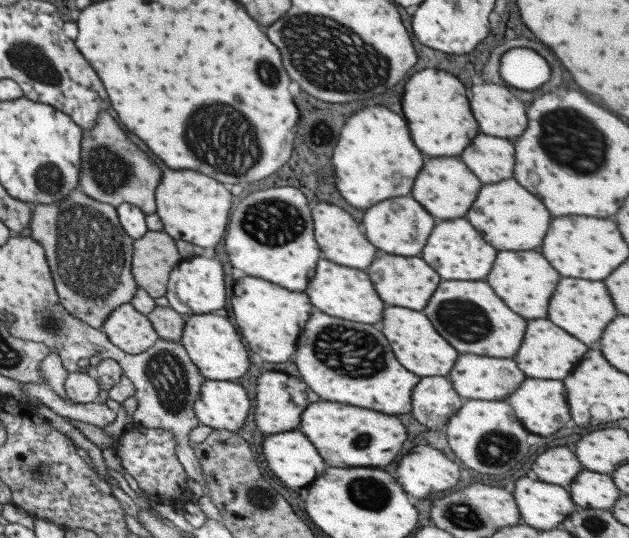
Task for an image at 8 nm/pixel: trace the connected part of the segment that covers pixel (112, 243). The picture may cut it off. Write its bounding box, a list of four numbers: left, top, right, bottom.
[29,188,138,328]

